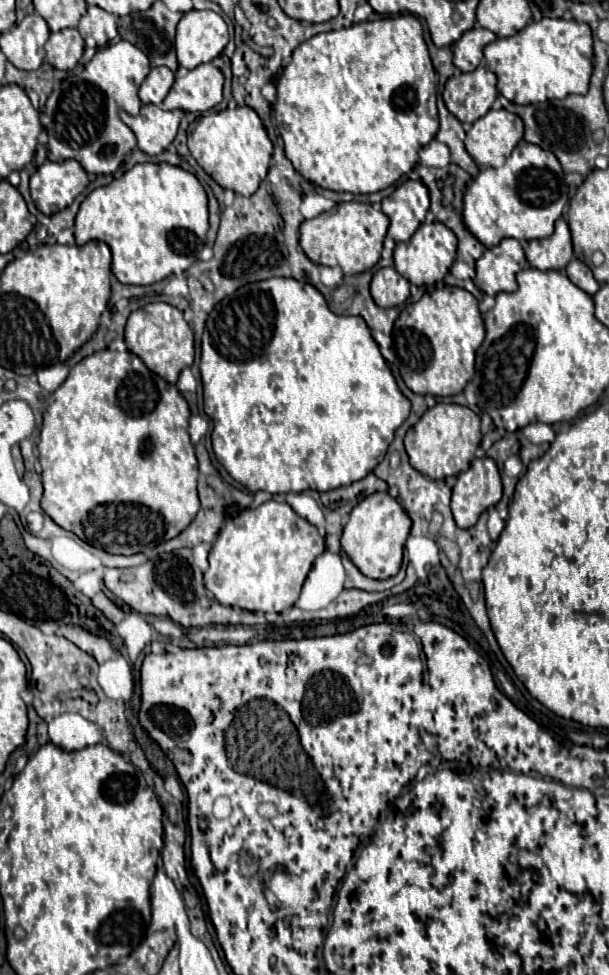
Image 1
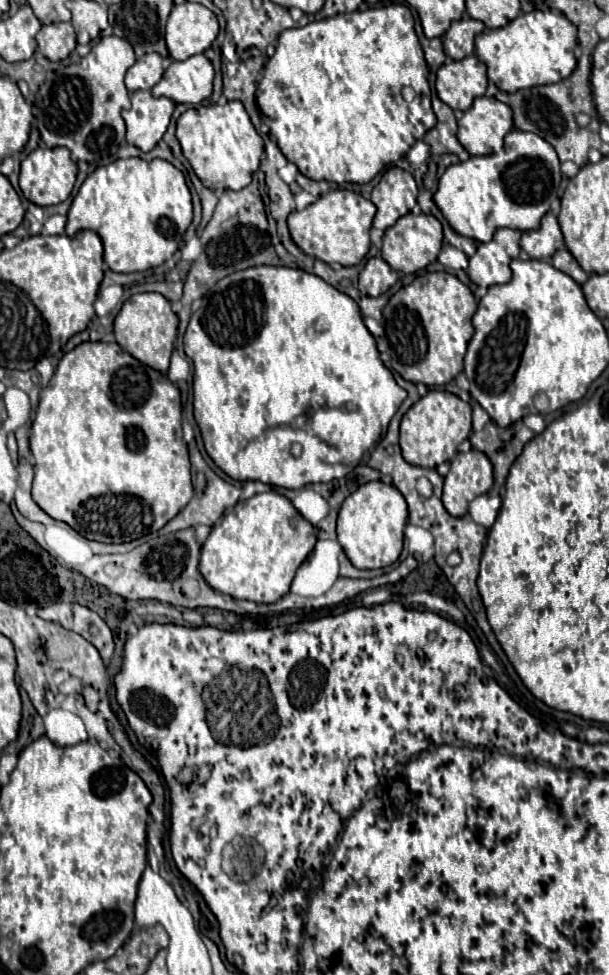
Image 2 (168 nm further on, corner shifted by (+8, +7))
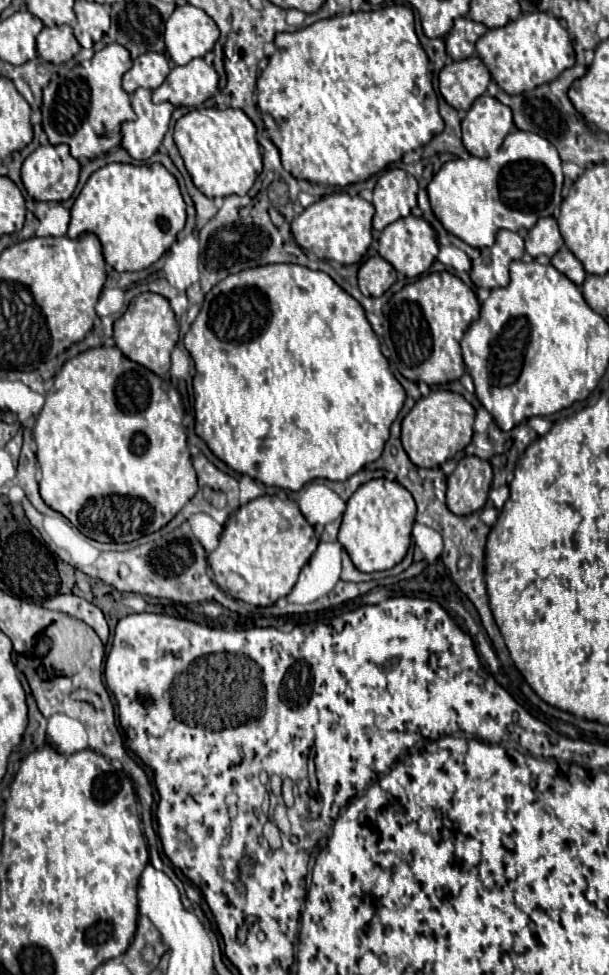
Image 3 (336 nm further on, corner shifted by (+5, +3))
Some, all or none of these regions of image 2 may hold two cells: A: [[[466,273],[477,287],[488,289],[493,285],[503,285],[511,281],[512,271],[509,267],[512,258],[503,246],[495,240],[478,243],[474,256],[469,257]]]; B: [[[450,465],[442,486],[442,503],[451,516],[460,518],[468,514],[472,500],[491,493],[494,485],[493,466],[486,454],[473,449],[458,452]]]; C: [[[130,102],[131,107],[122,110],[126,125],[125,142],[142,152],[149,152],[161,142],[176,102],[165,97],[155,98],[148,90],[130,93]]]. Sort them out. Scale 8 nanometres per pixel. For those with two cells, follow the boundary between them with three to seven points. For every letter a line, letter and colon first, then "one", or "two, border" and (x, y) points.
A: one
B: one
C: one

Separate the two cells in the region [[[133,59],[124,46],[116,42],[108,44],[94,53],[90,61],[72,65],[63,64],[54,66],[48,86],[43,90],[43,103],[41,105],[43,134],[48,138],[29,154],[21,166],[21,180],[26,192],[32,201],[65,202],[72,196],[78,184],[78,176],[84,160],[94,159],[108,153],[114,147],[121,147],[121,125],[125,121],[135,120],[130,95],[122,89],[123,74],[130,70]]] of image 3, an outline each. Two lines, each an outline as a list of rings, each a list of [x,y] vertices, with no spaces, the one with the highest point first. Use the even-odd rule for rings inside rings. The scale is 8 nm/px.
[[[116,42],[108,44],[98,52],[94,53],[90,61],[72,65],[63,64],[54,66],[48,86],[43,90],[43,103],[41,105],[42,128],[46,142],[57,146],[67,144],[71,156],[80,161],[94,159],[108,153],[114,147],[121,147],[122,133],[121,125],[125,121],[135,120],[134,109],[132,109],[130,95],[122,89],[121,80],[123,74],[130,70],[133,59],[124,46]]]
[[[42,142],[34,152],[29,154],[21,166],[21,180],[32,201],[65,202],[72,196],[78,184],[78,176],[82,162],[71,156],[67,144],[54,146],[49,142]]]

